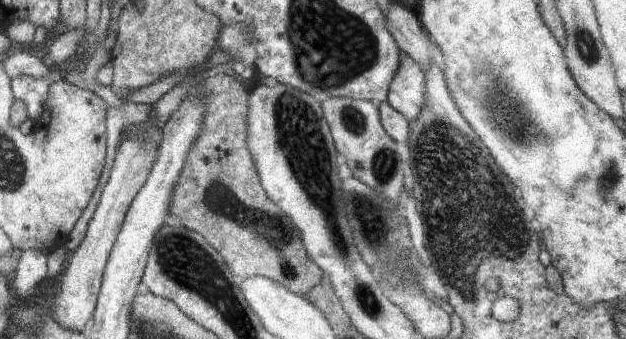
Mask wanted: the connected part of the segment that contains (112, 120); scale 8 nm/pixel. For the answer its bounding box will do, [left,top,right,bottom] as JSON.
[108,103,151,164]

